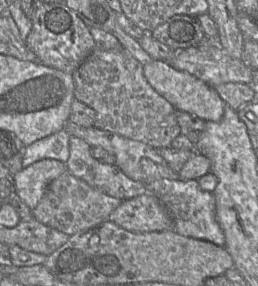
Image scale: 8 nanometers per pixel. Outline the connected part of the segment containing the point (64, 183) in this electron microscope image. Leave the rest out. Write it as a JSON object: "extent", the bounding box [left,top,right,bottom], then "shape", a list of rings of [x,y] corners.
{"extent":[32,169,122,236],"shape":[[[67,169],[53,180],[38,205],[32,209],[33,217],[52,228],[72,236],[86,231],[108,220],[111,212],[122,200],[111,197],[84,180],[73,176]]]}

